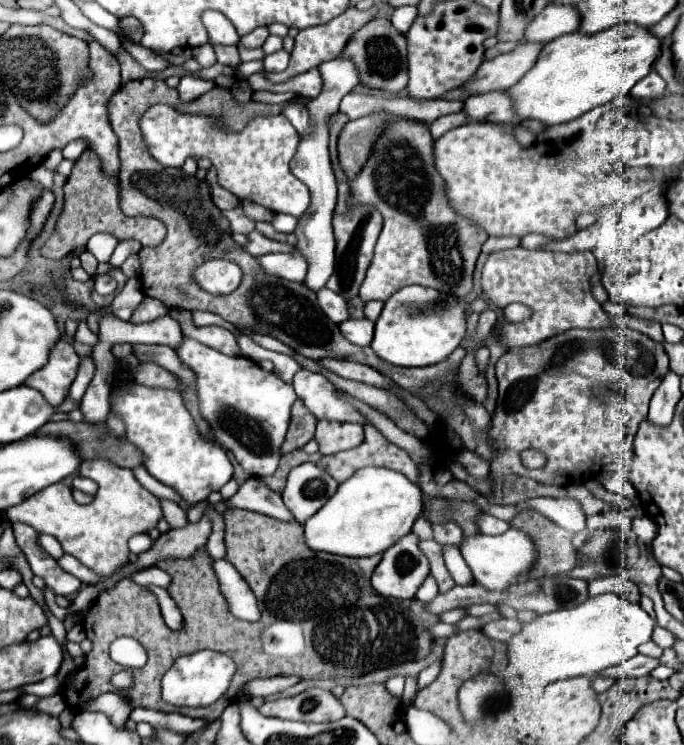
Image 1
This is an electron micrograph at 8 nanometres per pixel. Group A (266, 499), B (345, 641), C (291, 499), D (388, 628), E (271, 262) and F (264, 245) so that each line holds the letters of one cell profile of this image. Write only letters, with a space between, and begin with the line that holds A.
A
B D
C
E
F

